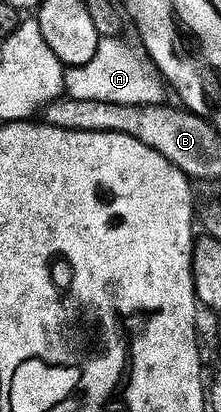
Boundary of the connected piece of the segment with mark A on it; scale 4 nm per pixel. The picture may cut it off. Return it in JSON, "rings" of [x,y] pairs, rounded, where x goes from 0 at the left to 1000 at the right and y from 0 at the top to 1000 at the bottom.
{"rings":[[[462,90],[448,124],[430,124],[430,143],[412,143],[412,153],[326,160],[299,175],[294,226],[339,243],[425,243],[434,250],[552,260],[729,255],[751,243],[751,199],[706,165],[692,165],[633,126],[624,129],[548,90]]]}

